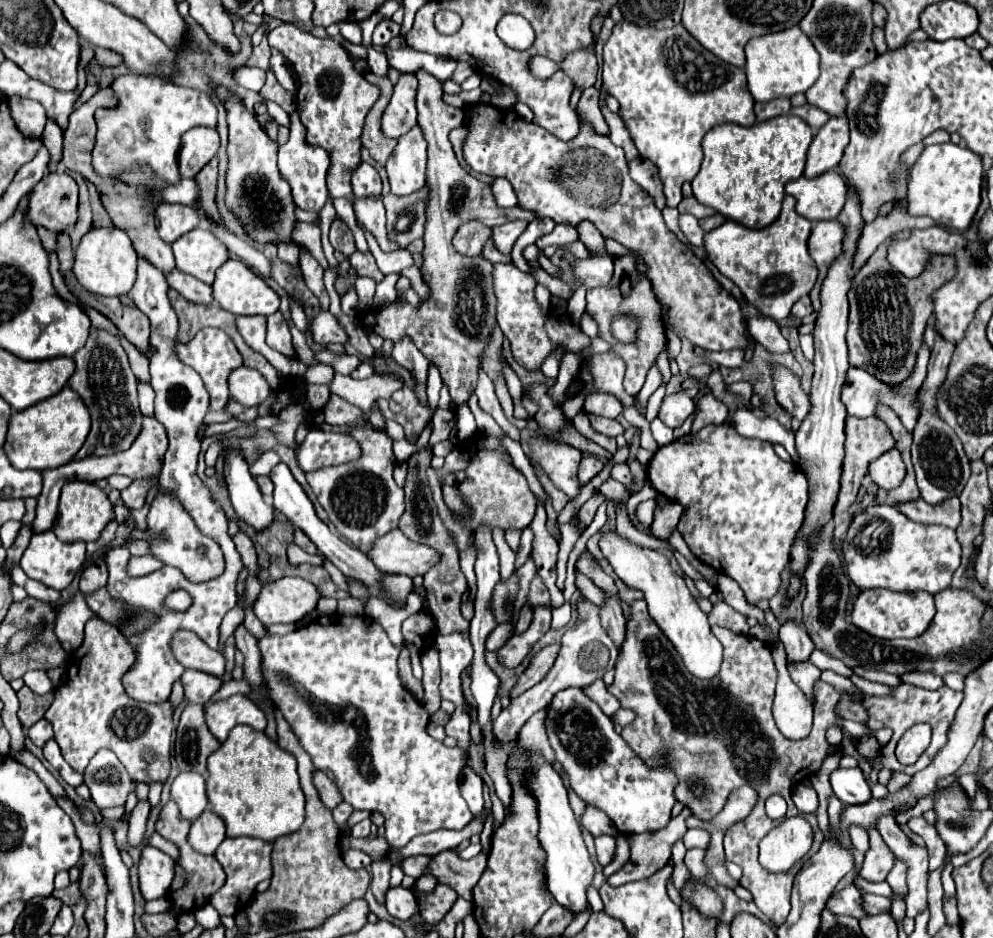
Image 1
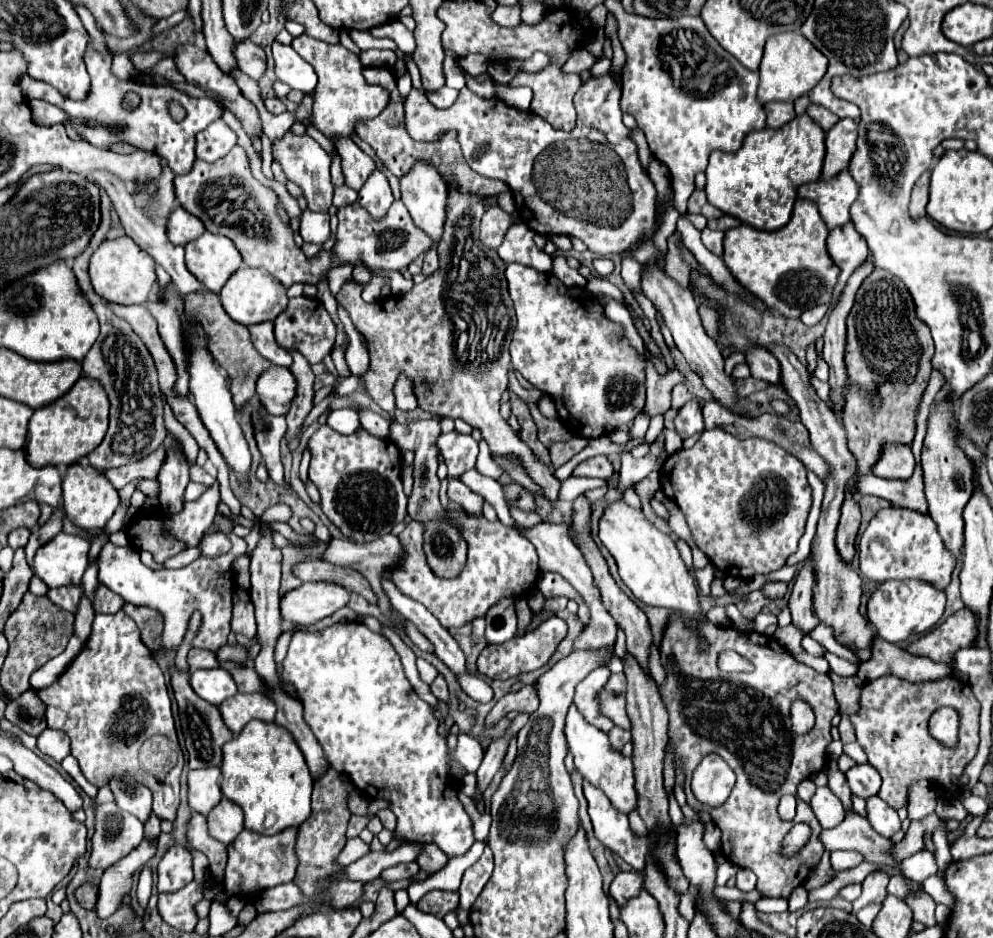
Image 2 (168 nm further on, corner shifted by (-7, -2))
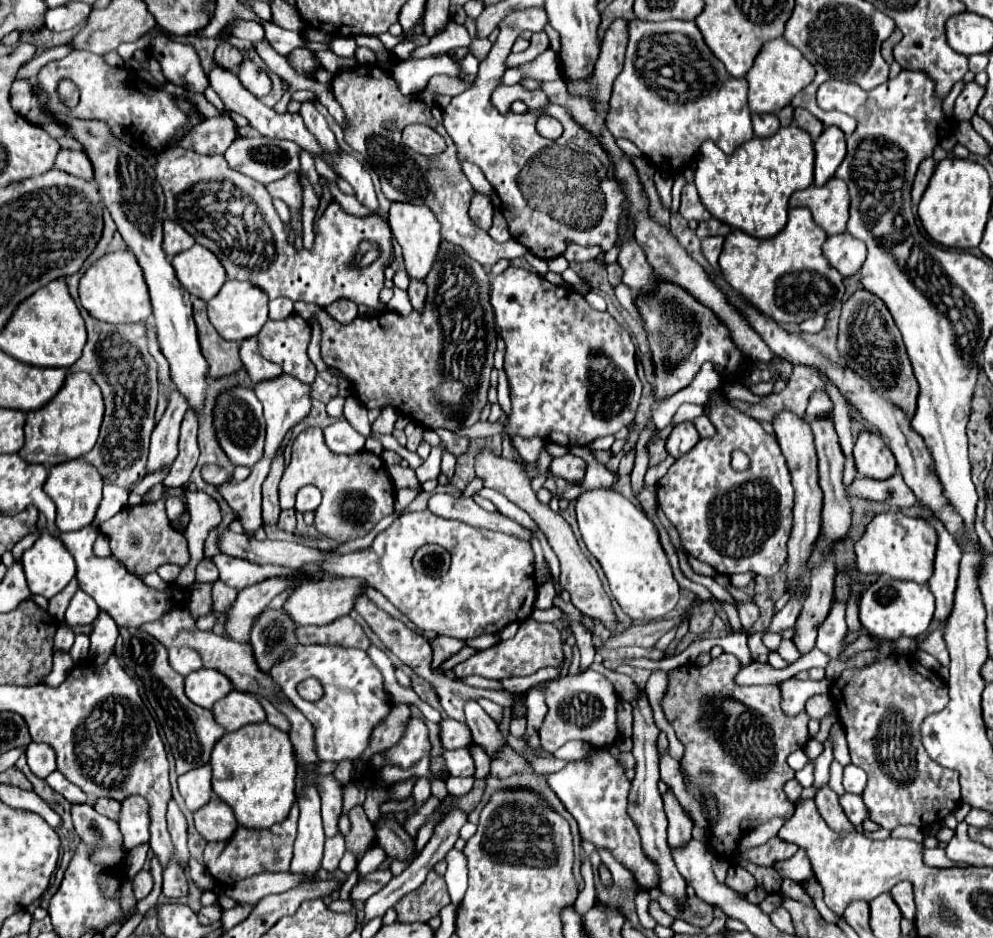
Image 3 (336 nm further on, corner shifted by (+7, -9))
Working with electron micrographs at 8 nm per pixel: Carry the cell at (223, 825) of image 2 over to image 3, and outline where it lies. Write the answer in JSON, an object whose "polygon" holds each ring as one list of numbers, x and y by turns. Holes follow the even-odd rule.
{"polygon":[[213,797,207,805,195,811,195,827,207,841,227,841,237,825,233,811,229,811,229,805,221,803,221,799]]}

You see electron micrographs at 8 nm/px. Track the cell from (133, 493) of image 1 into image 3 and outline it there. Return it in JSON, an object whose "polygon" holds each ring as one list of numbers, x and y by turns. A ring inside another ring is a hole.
{"polygon":[[77,591,75,597,71,599,69,607,67,607,67,613,65,613,65,619,71,623,71,625,89,625,97,619,99,615,99,607,93,599,89,599,89,595]]}

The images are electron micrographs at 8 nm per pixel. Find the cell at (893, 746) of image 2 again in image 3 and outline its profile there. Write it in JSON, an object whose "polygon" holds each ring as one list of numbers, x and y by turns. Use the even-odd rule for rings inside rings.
{"polygon":[[871,635,871,639,877,643,877,645,875,645,875,651,877,651,875,661,869,663,869,665,865,665,865,667,859,667,859,669,845,669,845,671,839,675,839,679,831,683,829,695,831,695,831,699,833,699,833,703,835,703,837,711,839,711,839,723,841,723,841,727,845,729,845,735,847,735,849,753,851,753,851,763,857,765,857,767,861,767,861,769,865,769,867,775,869,775,867,787,865,787,865,791,863,791,863,795,861,795,861,797,863,797,863,803,865,803,865,807,867,807,867,811,869,811,869,819,875,821,877,825,889,829,889,831,895,829,897,825,915,825,915,827,919,827,919,829,925,827,923,831,927,831,927,829,931,829,933,825,939,825,939,823,943,821,943,817,945,817,947,813,953,813,953,809,959,805,959,775,957,775,957,771,945,769,945,767,941,767,939,763,931,761,929,755,927,755,927,751,925,751,925,747,923,747,923,743,921,743,921,723,923,723,923,719,925,719,927,715,931,715,931,713,937,713,937,711,945,709,947,703,949,703,947,685,945,685,945,681,943,681,935,671,929,671,927,667,923,667,921,663,917,663,917,659,915,659,913,655,901,655,901,653,897,653,897,651,893,649,893,641,889,641,889,639,877,639,875,635]]}

